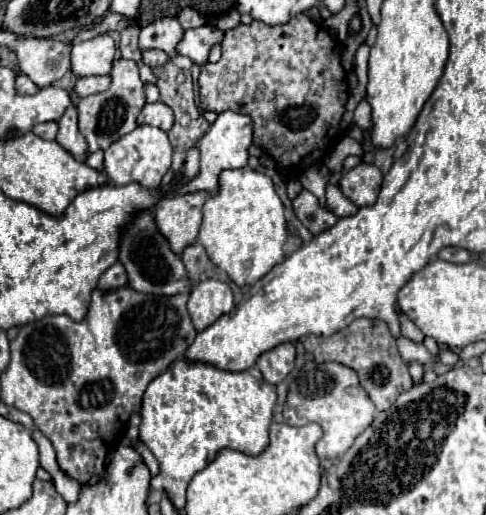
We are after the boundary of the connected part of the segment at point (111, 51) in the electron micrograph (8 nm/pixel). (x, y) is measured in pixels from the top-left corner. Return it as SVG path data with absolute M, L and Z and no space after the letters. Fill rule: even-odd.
M109 34L79 42L71 50L71 72L77 78L93 74L109 74L115 58L115 42Z

